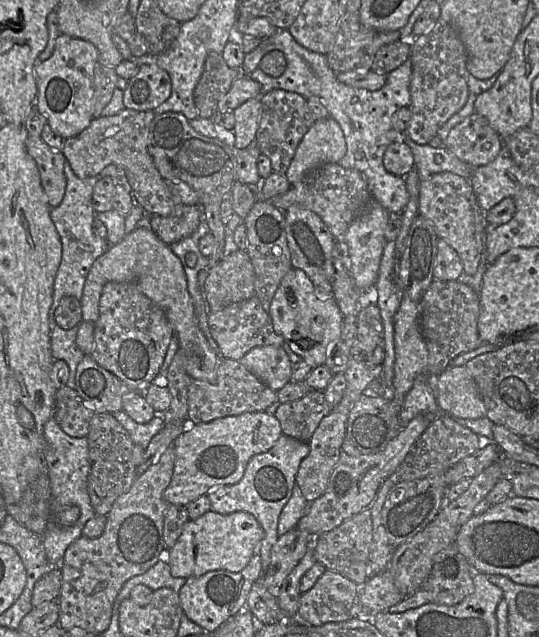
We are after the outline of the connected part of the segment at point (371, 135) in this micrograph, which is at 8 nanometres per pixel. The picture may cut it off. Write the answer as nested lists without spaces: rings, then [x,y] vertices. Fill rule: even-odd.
[[[285,29],[278,30],[273,36],[263,39],[256,49],[245,54],[241,74],[248,75],[260,83],[262,95],[274,89],[282,89],[298,93],[305,98],[311,96],[321,98],[330,116],[341,126],[346,139],[347,152],[339,164],[344,168],[359,171],[365,178],[373,198],[389,213],[403,213],[409,201],[406,180],[404,176],[397,176],[386,170],[384,154],[391,143],[404,141],[405,132],[394,129],[392,117],[400,108],[409,107],[411,103],[413,63],[410,58],[387,75],[382,88],[375,91],[356,88],[337,79],[337,73],[329,66],[327,55],[300,45],[290,31]],[[273,50],[282,51],[287,59],[287,68],[279,77],[271,77],[259,69],[263,56]]]

